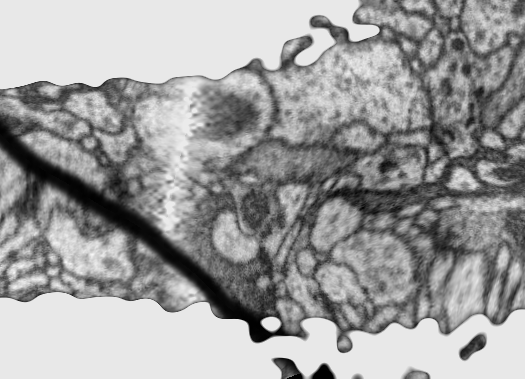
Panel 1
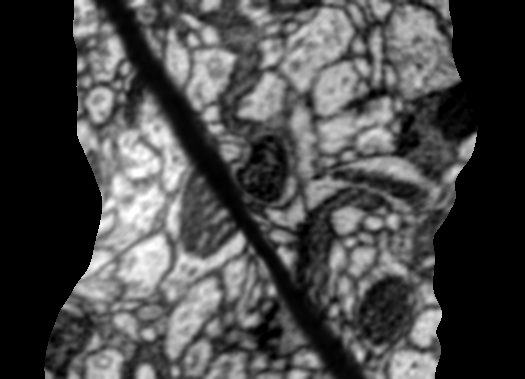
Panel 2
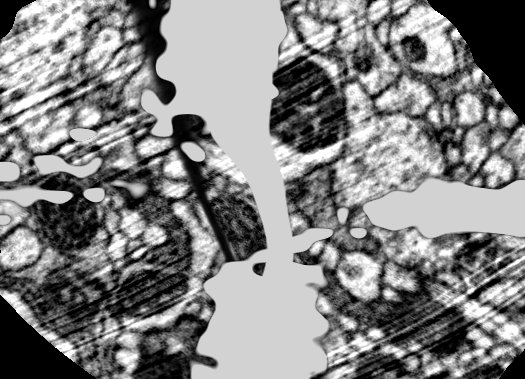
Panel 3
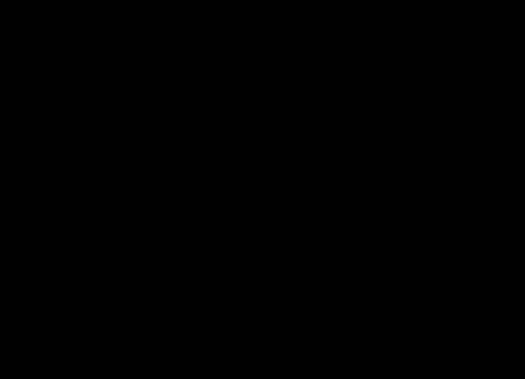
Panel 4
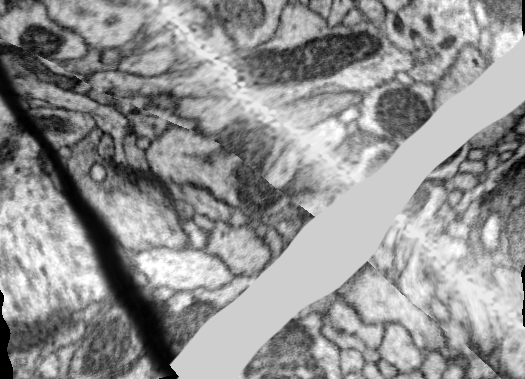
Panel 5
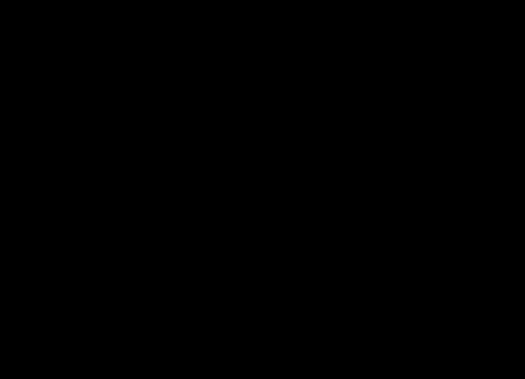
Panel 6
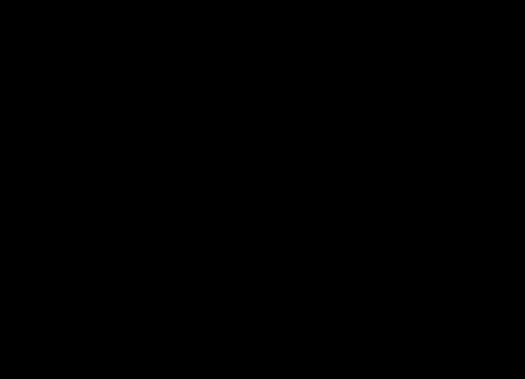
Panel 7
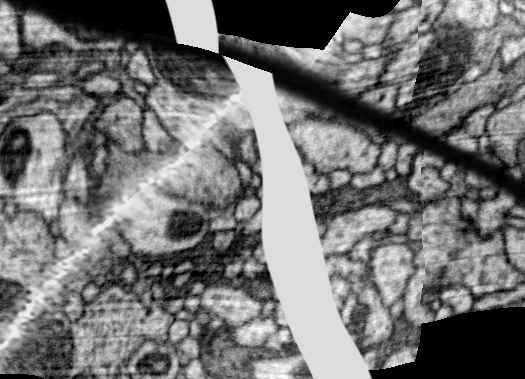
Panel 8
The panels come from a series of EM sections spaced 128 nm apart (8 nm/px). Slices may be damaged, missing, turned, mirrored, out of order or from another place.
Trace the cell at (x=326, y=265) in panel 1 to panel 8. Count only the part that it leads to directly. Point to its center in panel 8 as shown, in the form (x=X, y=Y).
(x=391, y=267)

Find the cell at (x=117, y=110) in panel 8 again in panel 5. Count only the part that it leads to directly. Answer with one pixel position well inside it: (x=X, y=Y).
(x=136, y=159)

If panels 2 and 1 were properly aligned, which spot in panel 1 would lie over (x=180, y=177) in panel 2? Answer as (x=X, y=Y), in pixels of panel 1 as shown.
(x=250, y=75)

